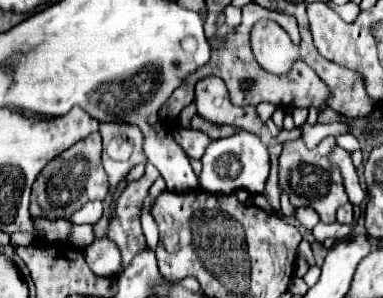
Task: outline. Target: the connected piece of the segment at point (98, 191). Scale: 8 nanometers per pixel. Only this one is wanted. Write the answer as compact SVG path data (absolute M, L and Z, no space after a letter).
M91 133L81 139L39 173L31 191L31 215L45 219L61 219L71 217L77 209L81 209L87 201L103 201L109 193L109 177L101 165L101 135Z

